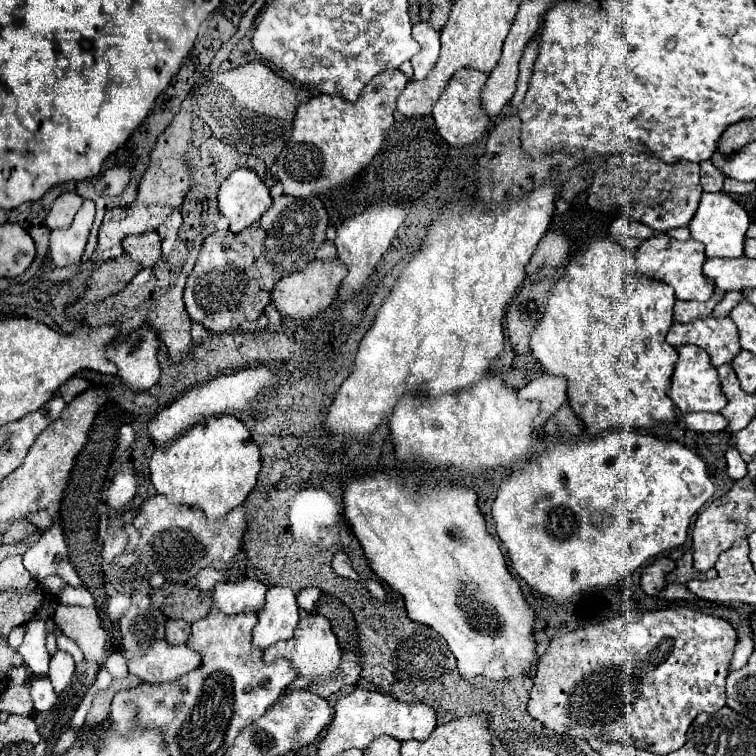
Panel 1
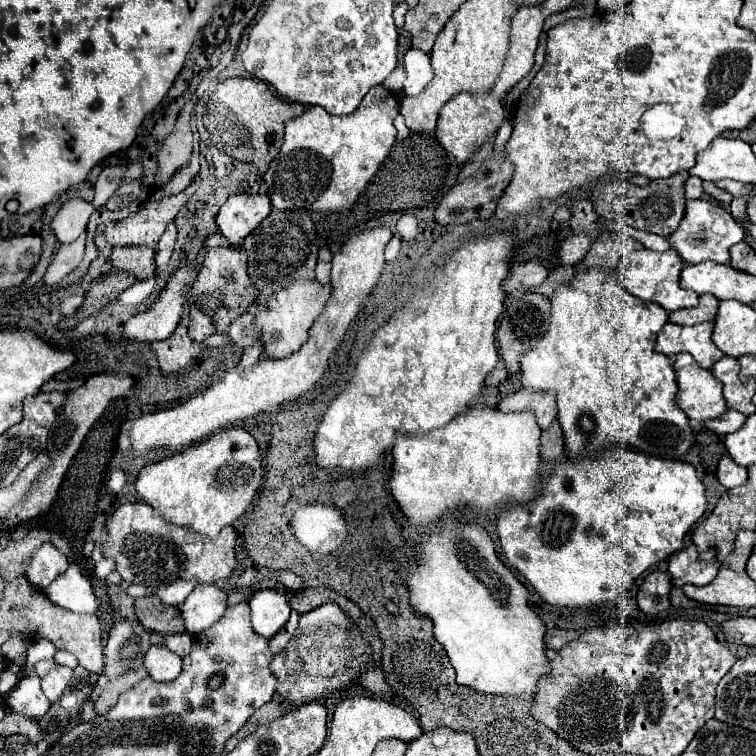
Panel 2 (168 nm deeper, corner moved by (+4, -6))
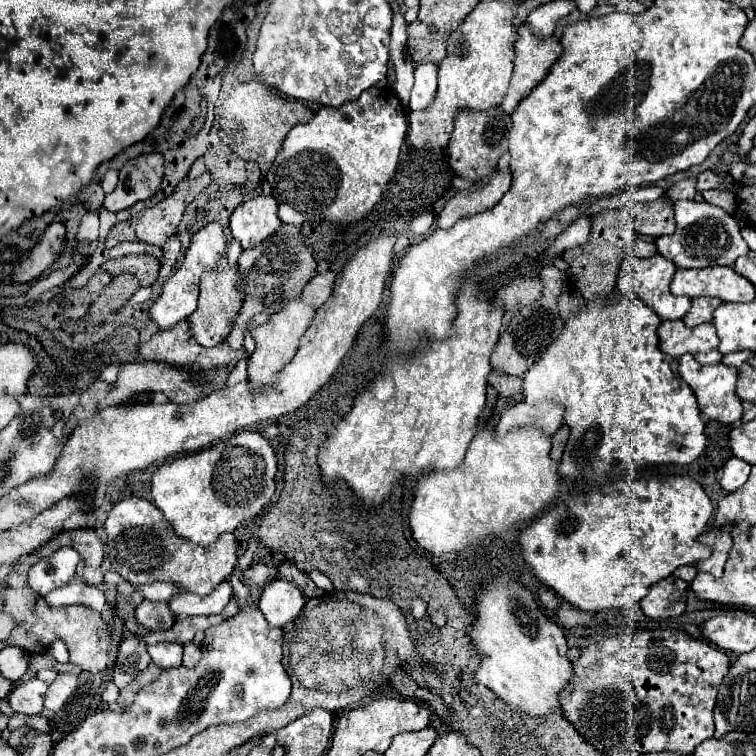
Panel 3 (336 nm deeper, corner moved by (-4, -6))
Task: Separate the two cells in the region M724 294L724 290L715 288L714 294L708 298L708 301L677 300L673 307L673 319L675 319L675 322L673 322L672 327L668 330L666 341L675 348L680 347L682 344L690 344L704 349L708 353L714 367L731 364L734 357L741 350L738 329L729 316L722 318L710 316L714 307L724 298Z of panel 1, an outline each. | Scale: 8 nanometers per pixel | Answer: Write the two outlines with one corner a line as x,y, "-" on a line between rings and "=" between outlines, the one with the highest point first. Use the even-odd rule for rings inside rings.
715,288
712,297
708,301
684,301
677,300
673,307
673,319
677,323
691,323
697,319
706,319
709,317
714,307
724,298
724,290
=
709,316
691,323
673,322
666,341
675,348
682,344
690,344
704,349
714,367
731,364
741,350
738,329
729,316

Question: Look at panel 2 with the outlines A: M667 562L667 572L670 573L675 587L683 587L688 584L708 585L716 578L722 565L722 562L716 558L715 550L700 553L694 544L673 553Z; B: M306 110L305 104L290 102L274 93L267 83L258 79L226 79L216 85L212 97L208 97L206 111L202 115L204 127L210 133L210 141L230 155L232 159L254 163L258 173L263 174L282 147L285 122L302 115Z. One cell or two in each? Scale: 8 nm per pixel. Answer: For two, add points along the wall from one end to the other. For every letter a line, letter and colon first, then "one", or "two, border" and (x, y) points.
A: one
B: one

